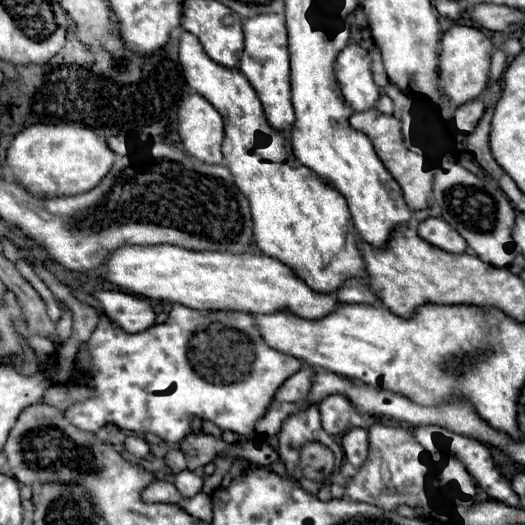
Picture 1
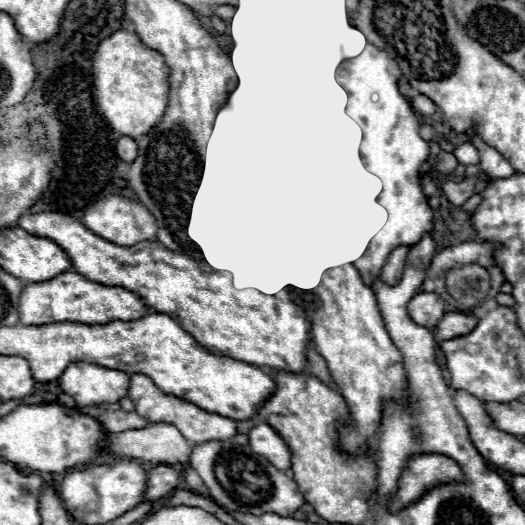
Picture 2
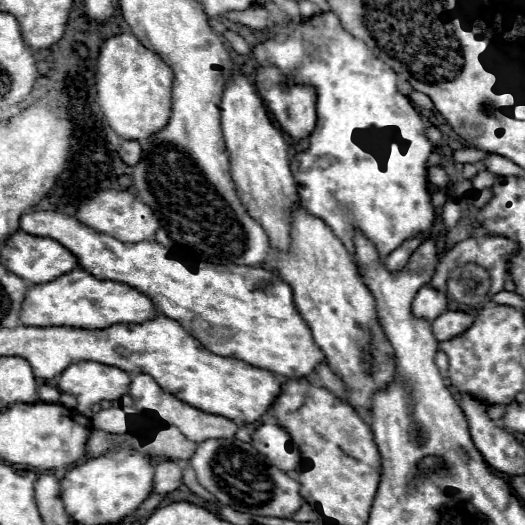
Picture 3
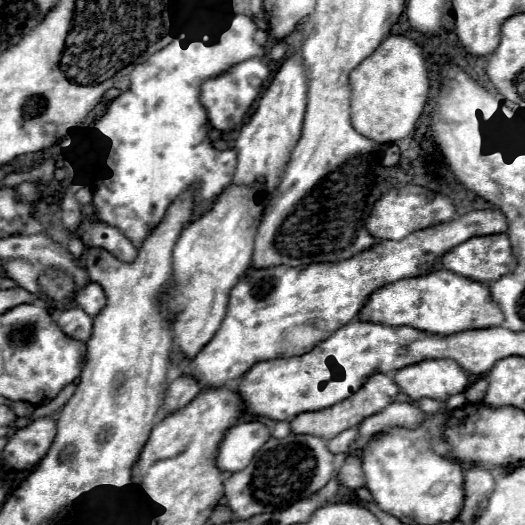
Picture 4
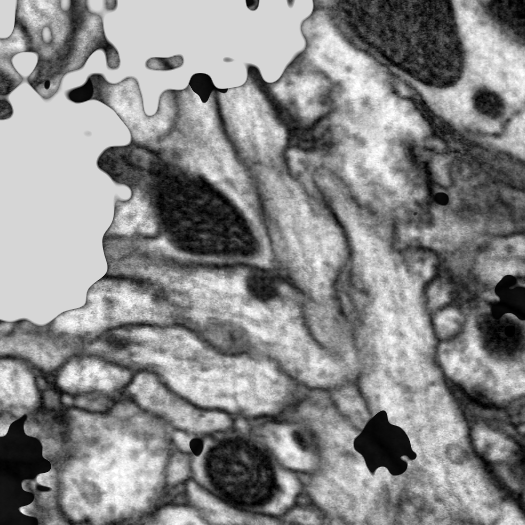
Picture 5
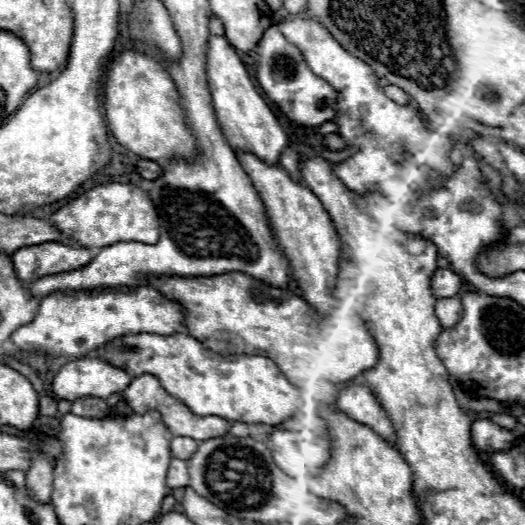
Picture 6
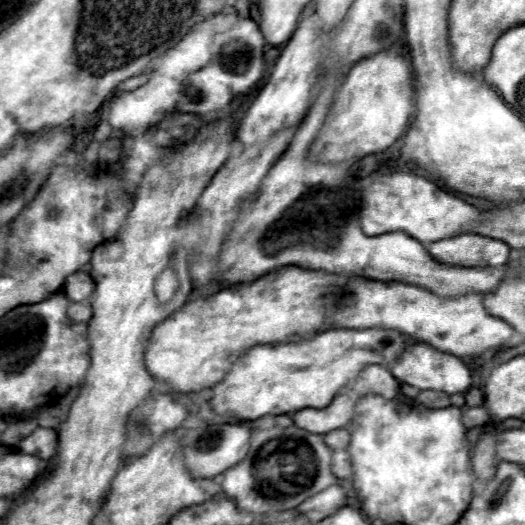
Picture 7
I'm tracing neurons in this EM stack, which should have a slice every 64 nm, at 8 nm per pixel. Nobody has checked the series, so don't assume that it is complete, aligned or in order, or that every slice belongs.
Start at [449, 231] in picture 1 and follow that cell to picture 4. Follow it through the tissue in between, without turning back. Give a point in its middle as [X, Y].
[238, 445]

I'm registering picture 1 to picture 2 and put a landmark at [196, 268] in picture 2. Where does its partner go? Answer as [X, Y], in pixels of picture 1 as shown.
[256, 196]

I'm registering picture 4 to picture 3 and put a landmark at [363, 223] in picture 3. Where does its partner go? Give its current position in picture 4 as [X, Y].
[161, 223]

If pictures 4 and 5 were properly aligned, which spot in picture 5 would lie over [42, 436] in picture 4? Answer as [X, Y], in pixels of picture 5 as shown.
[482, 436]

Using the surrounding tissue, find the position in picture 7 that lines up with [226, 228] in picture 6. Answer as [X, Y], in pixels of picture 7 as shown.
[295, 221]

